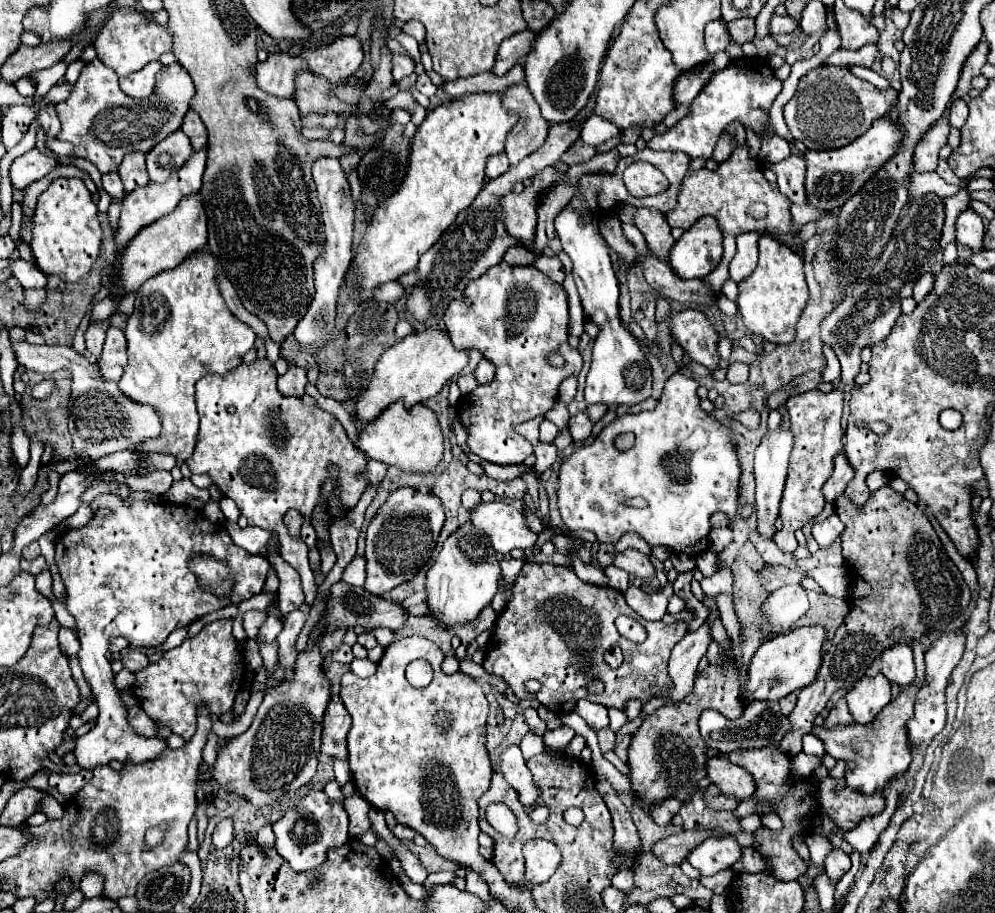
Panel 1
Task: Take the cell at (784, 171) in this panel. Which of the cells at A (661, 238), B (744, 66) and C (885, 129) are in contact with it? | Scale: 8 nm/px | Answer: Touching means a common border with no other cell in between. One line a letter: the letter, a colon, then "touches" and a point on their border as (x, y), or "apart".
A: apart
B: touches (781, 160)
C: touches (804, 178)

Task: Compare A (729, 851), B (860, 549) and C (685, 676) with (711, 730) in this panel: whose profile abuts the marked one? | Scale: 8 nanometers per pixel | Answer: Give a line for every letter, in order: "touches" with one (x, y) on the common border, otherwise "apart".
A: apart
B: touches (786, 732)
C: apart

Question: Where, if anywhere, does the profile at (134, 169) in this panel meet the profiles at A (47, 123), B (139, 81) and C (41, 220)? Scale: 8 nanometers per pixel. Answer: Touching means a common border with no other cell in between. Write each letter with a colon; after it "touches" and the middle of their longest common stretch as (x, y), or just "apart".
A: apart
B: apart
C: apart

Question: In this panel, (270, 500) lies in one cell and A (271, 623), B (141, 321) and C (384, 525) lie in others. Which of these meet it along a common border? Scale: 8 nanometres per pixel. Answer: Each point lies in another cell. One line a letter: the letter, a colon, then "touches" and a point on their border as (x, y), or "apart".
A: apart
B: touches (196, 406)
C: apart

